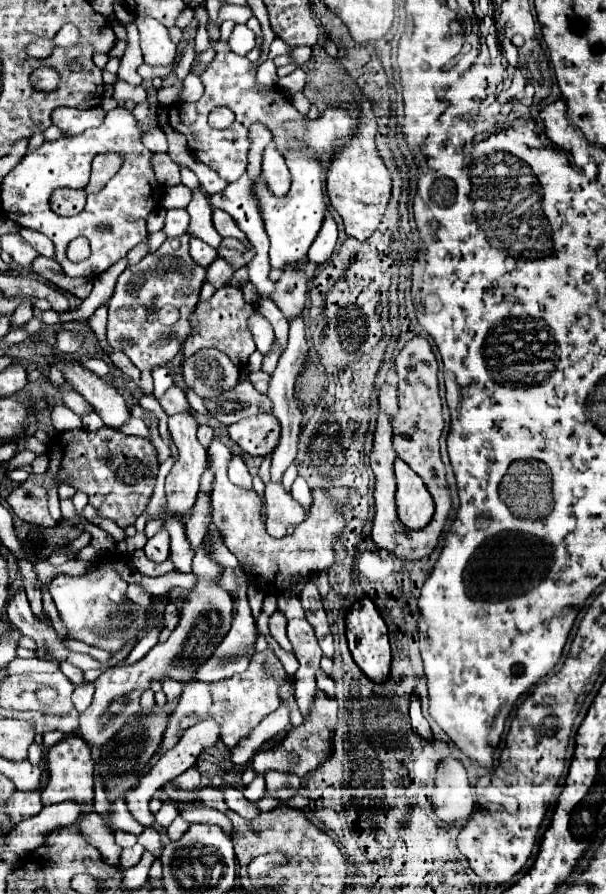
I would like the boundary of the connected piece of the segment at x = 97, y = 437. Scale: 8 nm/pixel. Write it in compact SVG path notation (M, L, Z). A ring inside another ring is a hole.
M103 426L95 432L85 428L73 428L57 432L53 438L55 440L47 444L47 472L41 476L29 476L25 484L21 484L9 494L7 502L11 504L13 512L21 514L21 518L25 518L27 522L55 528L57 522L51 518L47 508L47 492L55 484L71 484L75 490L87 494L88 503L99 512L99 516L113 520L119 528L135 524L137 516L145 510L145 504L153 494L155 476L159 470L153 444L145 438L125 436L123 432L109 426ZM27 488L33 488L33 492Z

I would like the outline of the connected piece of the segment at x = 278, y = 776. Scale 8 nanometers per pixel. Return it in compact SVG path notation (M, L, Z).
M269 772L265 776L265 782L267 782L269 788L283 788L283 786L297 788L301 784L301 780L297 776L287 776L287 774L281 774L281 772Z

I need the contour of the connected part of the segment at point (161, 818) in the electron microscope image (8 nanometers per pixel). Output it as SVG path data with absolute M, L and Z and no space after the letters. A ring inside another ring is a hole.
M167 802L167 804L163 804L163 806L161 806L161 810L157 812L155 820L157 820L157 824L161 824L163 828L167 828L167 826L177 818L177 816L179 816L179 808L177 808L175 804Z

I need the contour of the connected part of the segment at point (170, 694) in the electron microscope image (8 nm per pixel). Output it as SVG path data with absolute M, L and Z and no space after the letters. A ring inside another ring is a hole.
M167 678L167 684L163 684L163 692L165 692L165 696L167 696L167 702L169 702L171 706L177 706L179 696L181 696L181 692L183 692L183 686L181 686L179 682Z

